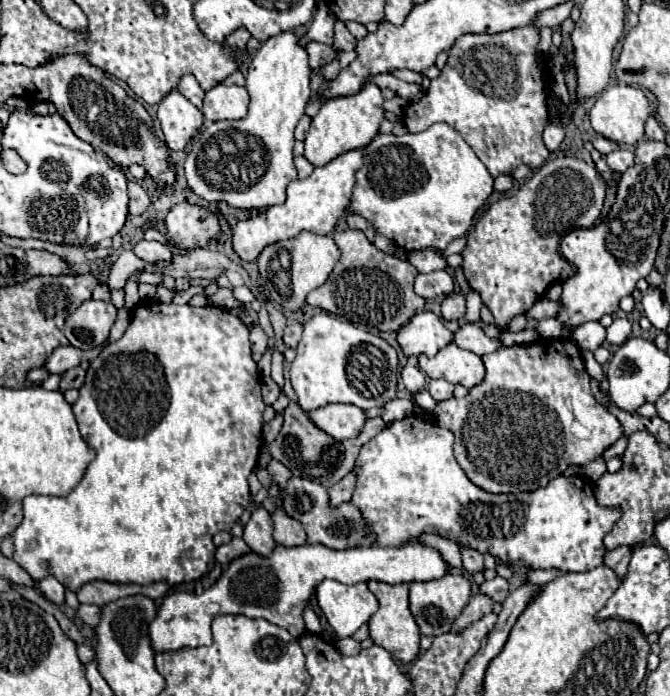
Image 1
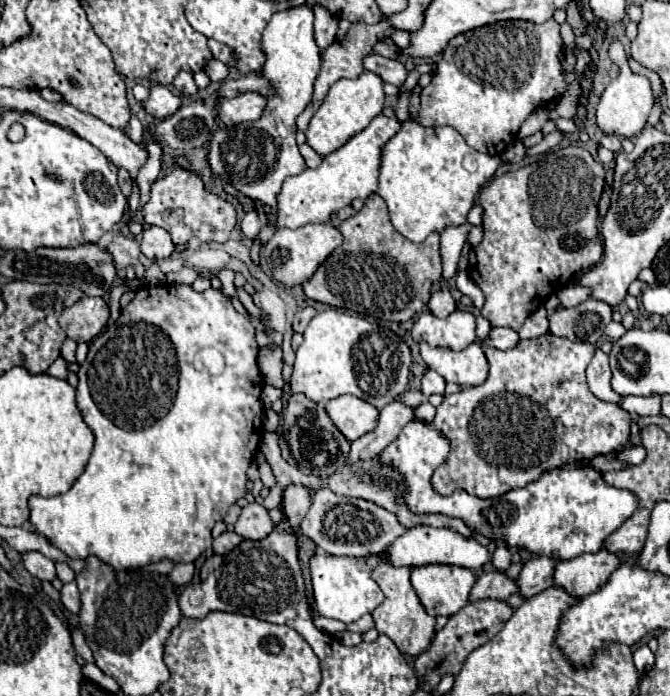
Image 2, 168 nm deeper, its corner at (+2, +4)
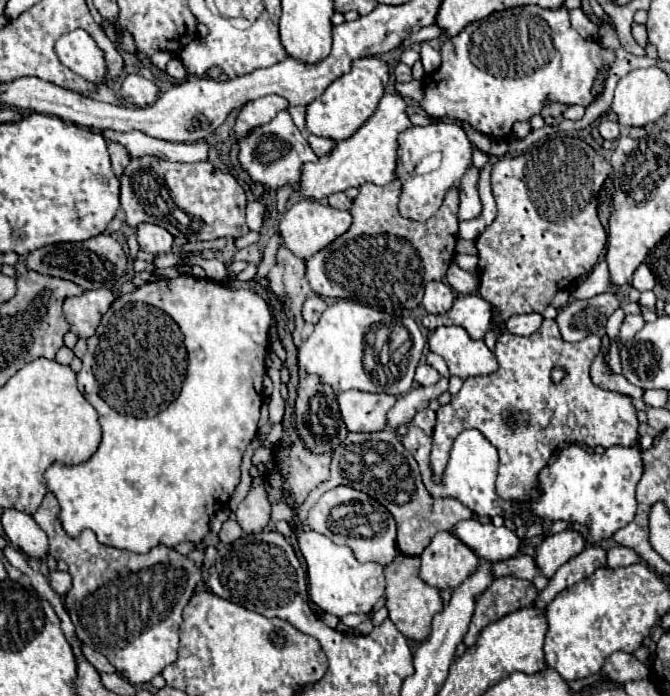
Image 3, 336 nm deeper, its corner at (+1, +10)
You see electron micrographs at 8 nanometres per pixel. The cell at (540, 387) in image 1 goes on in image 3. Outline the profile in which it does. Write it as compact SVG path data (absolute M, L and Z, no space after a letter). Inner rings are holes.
M544 319L542 327L536 333L532 333L530 337L500 333L498 341L496 341L496 351L494 351L500 369L492 375L464 379L464 385L458 391L458 395L438 411L438 423L436 423L434 435L432 435L434 445L432 445L432 459L430 459L434 475L440 477L440 473L444 471L454 439L464 429L478 429L498 449L498 455L500 455L500 469L498 469L498 481L496 481L498 495L508 501L538 499L538 495L540 495L538 473L544 469L544 465L548 463L548 459L552 455L552 449L548 449L548 445L544 445L544 431L552 423L554 413L556 413L556 451L568 443L588 443L592 447L596 447L596 445L602 445L602 447L636 445L638 443L638 419L636 419L636 407L632 405L632 399L622 393L602 389L602 387L594 385L590 379L590 365L598 353L600 353L600 337L598 335L584 337L578 343L566 343L566 341L562 341L558 325L552 319ZM554 367L560 367L566 371L566 377L560 383L554 383L550 379L550 371ZM568 413L576 415L574 431L566 425Z

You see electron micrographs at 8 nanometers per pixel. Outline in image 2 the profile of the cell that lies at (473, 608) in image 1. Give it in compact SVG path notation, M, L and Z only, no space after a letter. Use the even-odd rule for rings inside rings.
M489 571L489 573L483 573L477 579L475 589L471 589L469 601L471 603L481 601L481 599L501 599L501 601L505 601L515 591L517 591L517 587L511 579L507 579L499 571Z

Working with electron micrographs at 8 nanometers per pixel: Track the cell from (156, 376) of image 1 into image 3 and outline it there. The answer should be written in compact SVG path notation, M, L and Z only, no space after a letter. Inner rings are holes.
M178 275L174 279L156 279L152 283L146 283L138 287L134 293L120 295L108 313L102 317L96 333L88 339L88 351L82 359L82 371L78 373L78 387L88 399L88 403L98 411L100 425L102 425L102 441L98 451L84 463L78 465L64 465L54 463L46 471L48 489L56 495L60 503L60 517L62 525L68 535L76 537L82 529L92 529L100 543L112 545L118 549L126 549L132 553L148 553L156 545L176 547L182 541L200 543L208 533L208 521L210 517L228 505L228 499L236 485L240 483L240 461L242 455L256 435L258 419L260 419L260 407L262 407L262 381L266 375L266 355L270 349L270 331L272 325L272 313L268 303L250 289L228 289L222 283L216 283L212 279L196 279L194 275Z

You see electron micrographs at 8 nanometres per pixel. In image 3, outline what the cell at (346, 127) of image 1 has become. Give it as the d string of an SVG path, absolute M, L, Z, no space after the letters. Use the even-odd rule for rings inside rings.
M362 57L352 61L352 69L338 77L328 89L306 105L306 127L310 133L320 137L330 137L334 141L344 141L352 137L376 111L380 97L384 95L384 87L388 85L390 69L388 63L380 57Z

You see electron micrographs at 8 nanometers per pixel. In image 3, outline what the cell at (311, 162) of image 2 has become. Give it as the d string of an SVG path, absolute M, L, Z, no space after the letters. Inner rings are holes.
M308 135L308 143L312 147L312 151L318 155L318 157L324 157L332 151L332 147L336 145L332 139L328 137L316 137L316 135Z

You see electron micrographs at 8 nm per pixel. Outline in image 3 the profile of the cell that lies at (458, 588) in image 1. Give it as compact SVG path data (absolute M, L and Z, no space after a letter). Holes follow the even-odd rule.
M452 531L436 533L420 555L420 579L436 589L454 591L478 567L478 555Z

